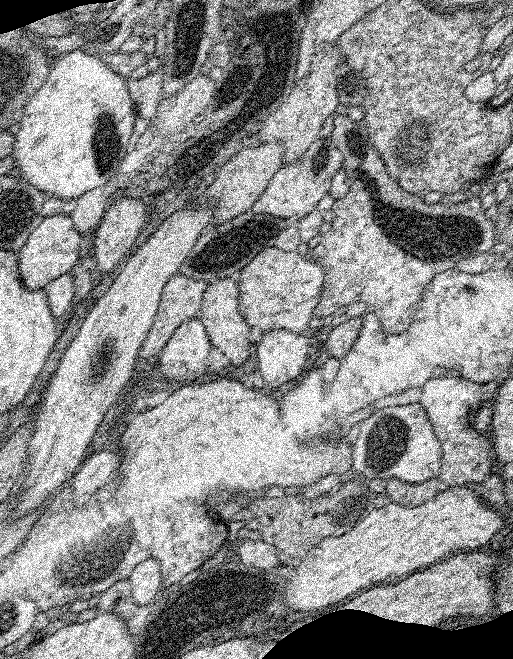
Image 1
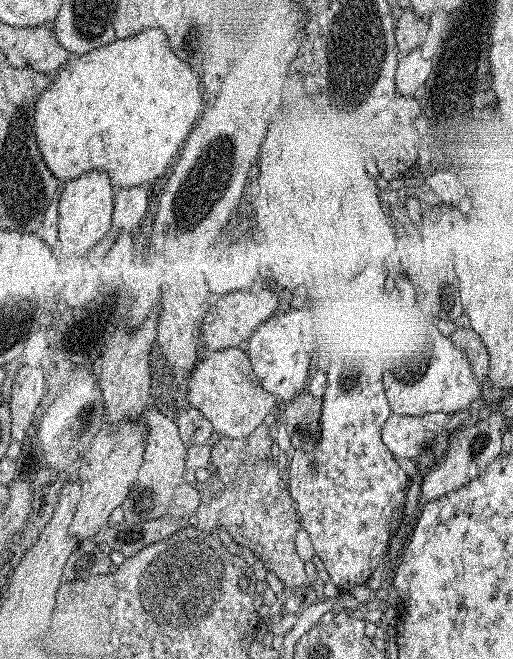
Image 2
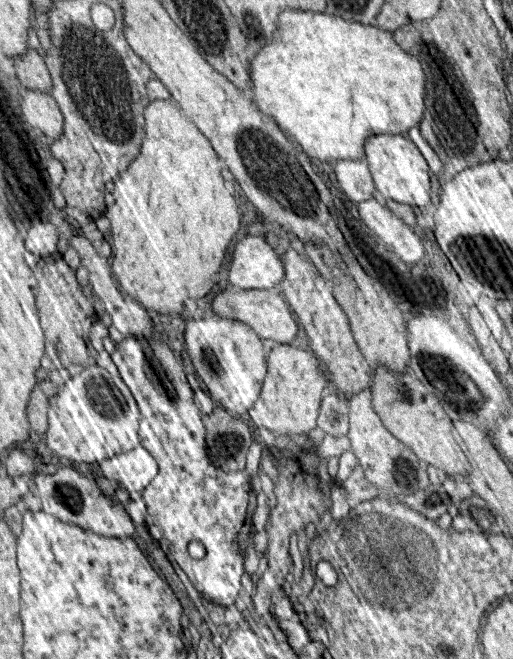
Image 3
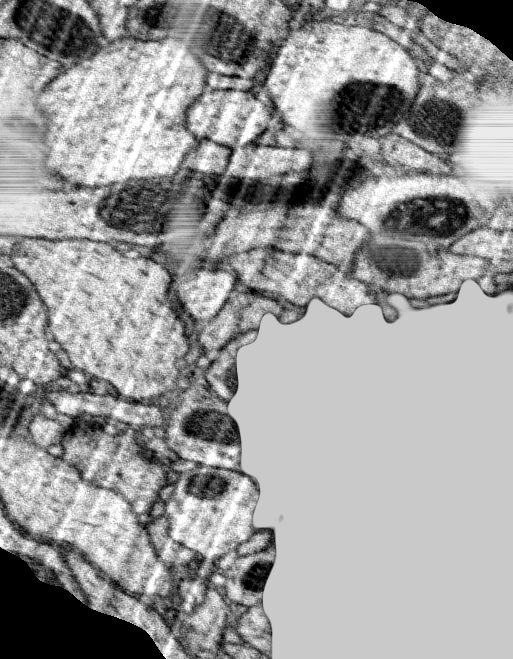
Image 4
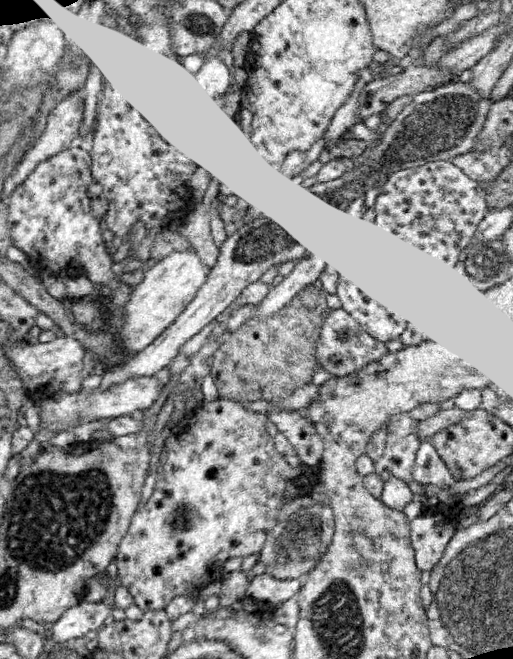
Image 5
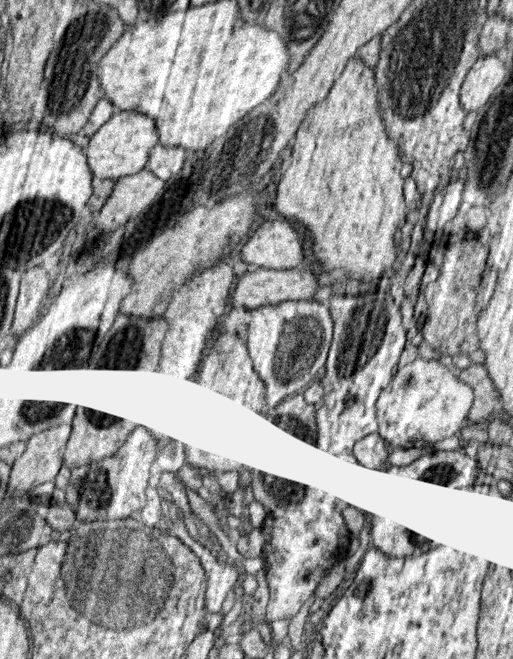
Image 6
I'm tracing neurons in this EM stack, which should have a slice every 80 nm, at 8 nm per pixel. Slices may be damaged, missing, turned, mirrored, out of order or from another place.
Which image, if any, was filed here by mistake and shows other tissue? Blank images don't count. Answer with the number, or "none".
5

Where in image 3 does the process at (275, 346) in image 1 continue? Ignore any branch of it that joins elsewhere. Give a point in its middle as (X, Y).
(232, 361)

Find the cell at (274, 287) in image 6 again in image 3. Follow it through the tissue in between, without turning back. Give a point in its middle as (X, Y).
(269, 315)

